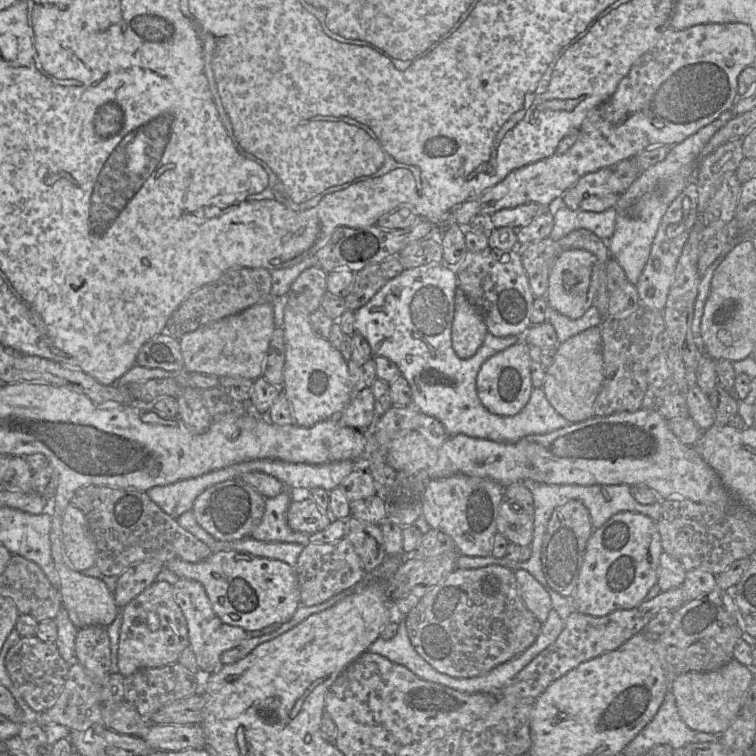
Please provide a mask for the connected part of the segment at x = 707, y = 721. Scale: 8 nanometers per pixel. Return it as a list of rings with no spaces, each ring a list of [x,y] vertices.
[[[732,658],[719,669],[707,672],[686,672],[670,682],[683,722],[695,732],[722,734],[740,714],[744,695],[754,680],[751,667]]]

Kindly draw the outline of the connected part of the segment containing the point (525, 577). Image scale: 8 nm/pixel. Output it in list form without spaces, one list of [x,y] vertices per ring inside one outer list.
[[[517,569],[515,578],[519,593],[527,608],[540,623],[544,623],[552,608],[549,594],[544,587],[525,569]]]

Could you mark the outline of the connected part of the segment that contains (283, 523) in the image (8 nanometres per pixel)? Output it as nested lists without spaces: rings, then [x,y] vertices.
[[[288,489],[273,498],[267,498],[262,520],[250,537],[267,542],[298,543],[303,546],[309,544],[309,535],[293,531],[287,523],[287,511],[291,502]]]

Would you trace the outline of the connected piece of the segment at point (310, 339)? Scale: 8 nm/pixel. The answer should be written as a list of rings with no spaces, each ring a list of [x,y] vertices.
[[[288,304],[284,309],[283,329],[285,331],[286,358],[282,392],[289,400],[294,423],[301,427],[310,428],[318,422],[337,417],[352,399],[348,361],[328,339],[314,333],[310,315],[301,314]]]

